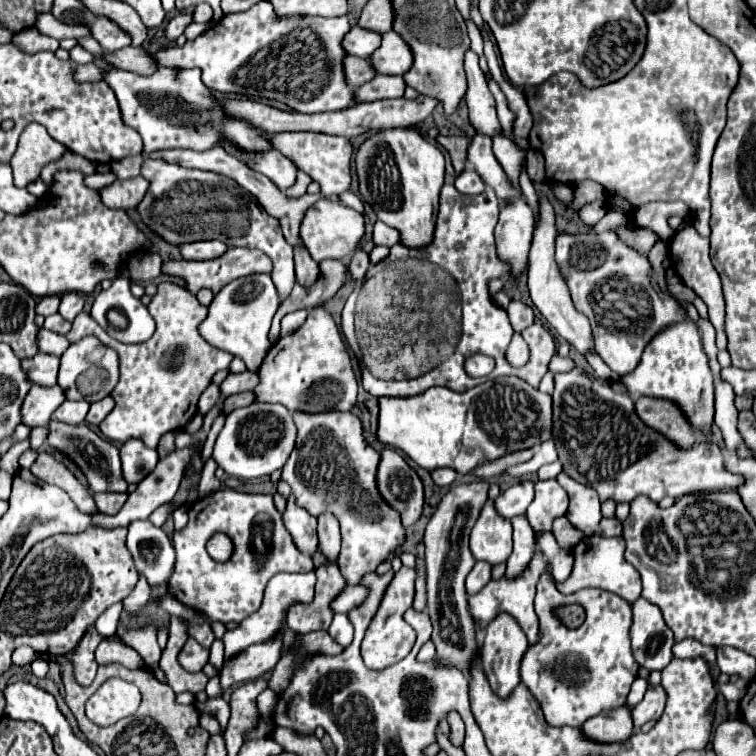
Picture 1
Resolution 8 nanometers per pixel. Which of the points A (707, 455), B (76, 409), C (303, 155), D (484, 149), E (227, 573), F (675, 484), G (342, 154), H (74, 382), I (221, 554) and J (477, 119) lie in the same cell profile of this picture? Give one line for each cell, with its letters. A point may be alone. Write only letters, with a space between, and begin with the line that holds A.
A F
B
C G
D
E
H
I
J

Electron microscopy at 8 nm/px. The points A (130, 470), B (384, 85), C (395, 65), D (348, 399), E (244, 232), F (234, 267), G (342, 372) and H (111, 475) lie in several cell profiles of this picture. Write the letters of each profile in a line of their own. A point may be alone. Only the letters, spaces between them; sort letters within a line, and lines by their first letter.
A
B
C
D G
E
F
H

